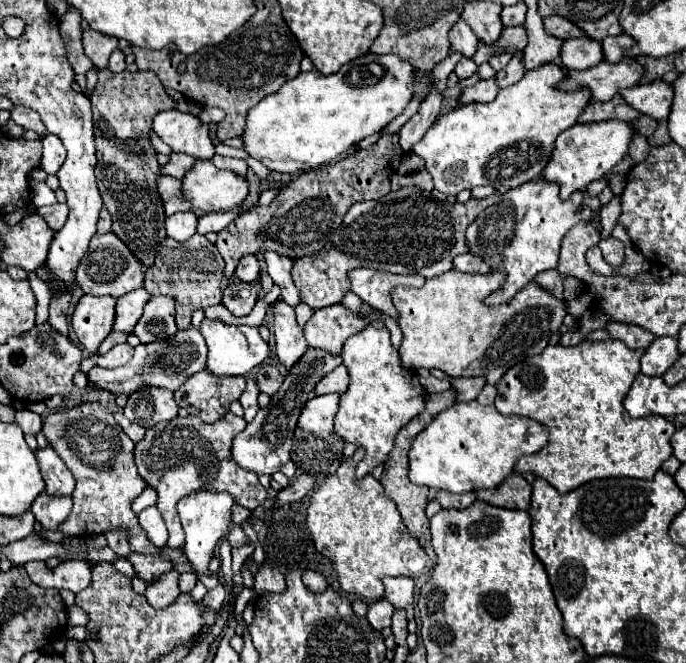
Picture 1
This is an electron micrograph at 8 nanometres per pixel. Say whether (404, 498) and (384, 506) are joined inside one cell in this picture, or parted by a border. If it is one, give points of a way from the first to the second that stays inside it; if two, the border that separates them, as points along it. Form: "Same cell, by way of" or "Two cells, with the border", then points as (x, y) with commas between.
Two cells, with the border (380, 479), (385, 494), (395, 501), (397, 510), (399, 510), (400, 515), (403, 517), (403, 524), (407, 527)

